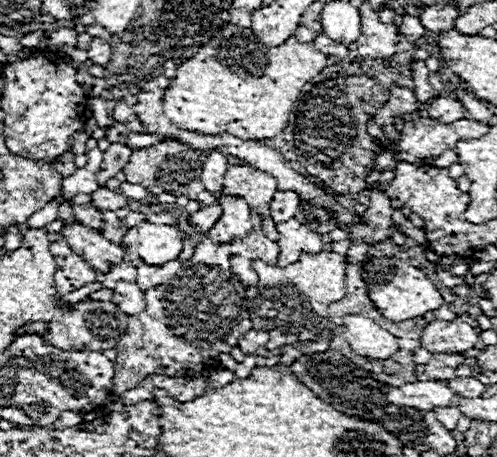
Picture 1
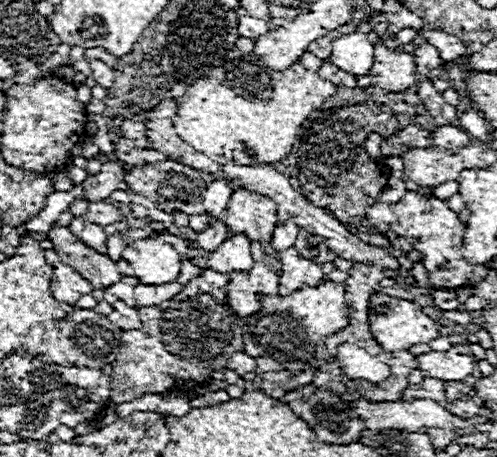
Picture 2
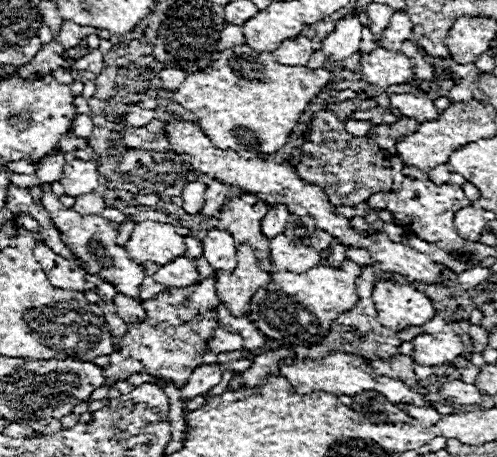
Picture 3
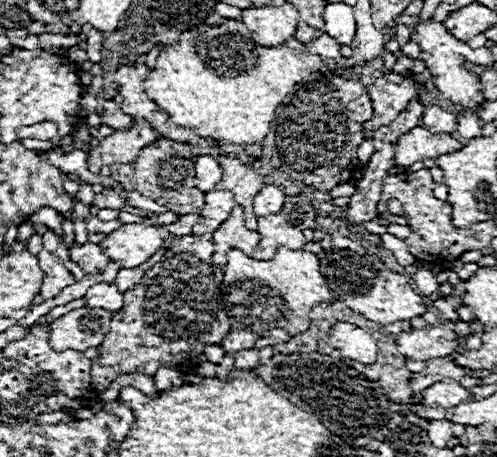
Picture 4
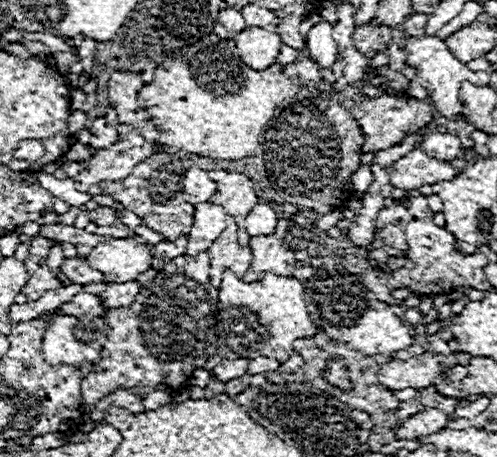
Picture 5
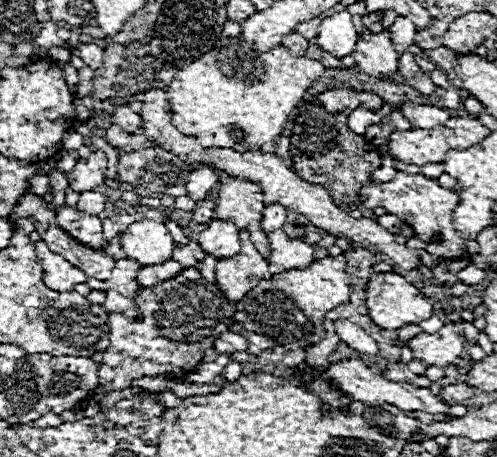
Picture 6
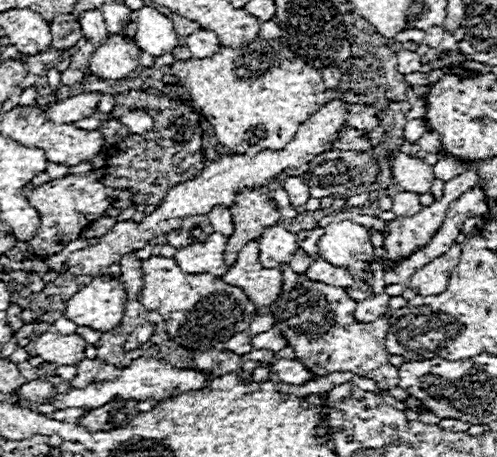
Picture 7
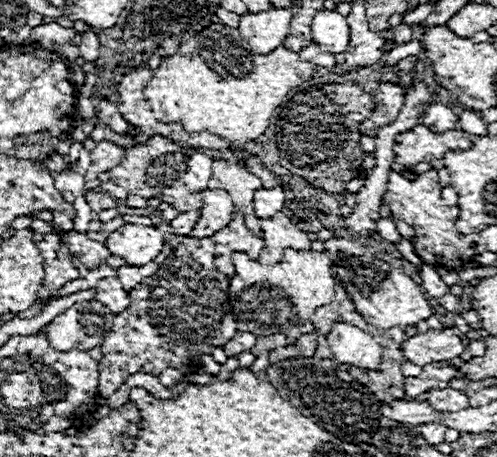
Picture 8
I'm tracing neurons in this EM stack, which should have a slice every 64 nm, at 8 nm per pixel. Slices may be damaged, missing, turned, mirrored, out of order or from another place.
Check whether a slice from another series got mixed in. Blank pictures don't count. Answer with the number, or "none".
none

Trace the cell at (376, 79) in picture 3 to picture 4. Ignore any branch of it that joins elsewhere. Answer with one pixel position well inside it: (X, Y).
(369, 43)

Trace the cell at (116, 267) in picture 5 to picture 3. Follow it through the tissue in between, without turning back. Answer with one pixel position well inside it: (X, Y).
(151, 242)

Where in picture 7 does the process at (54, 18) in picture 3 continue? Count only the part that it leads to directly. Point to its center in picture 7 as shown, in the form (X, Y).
(455, 11)

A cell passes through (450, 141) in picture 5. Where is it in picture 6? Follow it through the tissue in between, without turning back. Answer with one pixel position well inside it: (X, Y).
(421, 115)

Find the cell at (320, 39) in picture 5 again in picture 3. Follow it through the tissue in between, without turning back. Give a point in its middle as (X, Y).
(345, 42)

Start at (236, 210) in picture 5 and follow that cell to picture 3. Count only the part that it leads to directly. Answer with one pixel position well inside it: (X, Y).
(242, 217)

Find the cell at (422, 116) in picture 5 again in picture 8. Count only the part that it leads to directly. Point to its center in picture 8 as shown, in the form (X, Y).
(389, 99)

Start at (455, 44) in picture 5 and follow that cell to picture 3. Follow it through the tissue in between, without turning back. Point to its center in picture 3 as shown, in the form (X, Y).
(472, 37)

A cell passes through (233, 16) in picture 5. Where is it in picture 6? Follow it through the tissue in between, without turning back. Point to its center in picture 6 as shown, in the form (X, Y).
(238, 9)

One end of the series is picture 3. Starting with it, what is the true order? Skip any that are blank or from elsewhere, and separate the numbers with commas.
3, 7, 6, 2, 1, 8, 4, 5

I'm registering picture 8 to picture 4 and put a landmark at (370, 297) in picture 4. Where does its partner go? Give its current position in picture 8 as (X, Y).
(374, 300)

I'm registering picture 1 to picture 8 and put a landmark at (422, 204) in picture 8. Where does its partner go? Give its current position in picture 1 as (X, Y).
(434, 194)

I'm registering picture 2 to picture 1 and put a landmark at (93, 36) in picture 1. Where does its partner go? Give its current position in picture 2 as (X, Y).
(97, 58)

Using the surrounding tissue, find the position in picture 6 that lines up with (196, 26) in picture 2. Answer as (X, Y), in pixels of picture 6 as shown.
(185, 7)

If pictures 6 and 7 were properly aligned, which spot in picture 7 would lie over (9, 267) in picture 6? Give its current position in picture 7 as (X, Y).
(485, 270)

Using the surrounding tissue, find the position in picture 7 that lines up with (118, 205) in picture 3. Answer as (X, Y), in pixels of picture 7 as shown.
(377, 206)

